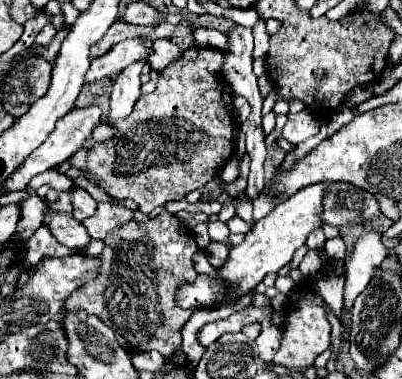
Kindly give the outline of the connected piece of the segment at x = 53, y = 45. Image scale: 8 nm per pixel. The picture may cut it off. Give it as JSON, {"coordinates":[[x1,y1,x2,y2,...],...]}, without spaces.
{"coordinates":[[66,28,57,32,55,38,46,46,33,45,32,51,36,53,36,55,42,55,48,61,53,61,57,52,60,49,60,45,62,41,65,39,67,34,70,32,70,28]]}

